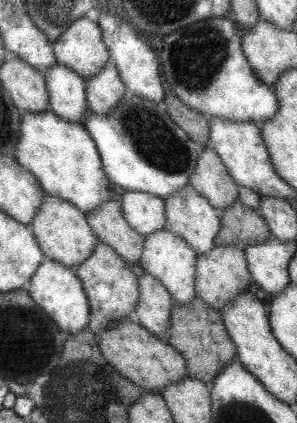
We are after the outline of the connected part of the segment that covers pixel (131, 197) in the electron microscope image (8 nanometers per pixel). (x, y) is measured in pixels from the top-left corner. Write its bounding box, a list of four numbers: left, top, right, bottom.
[118,191,166,235]

